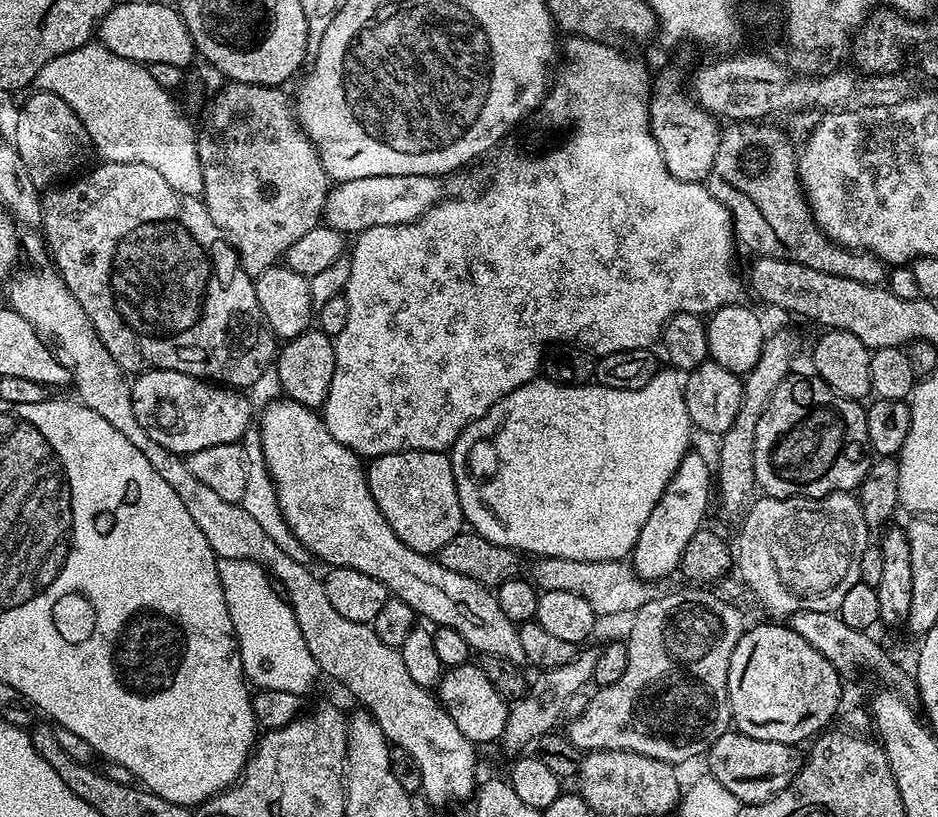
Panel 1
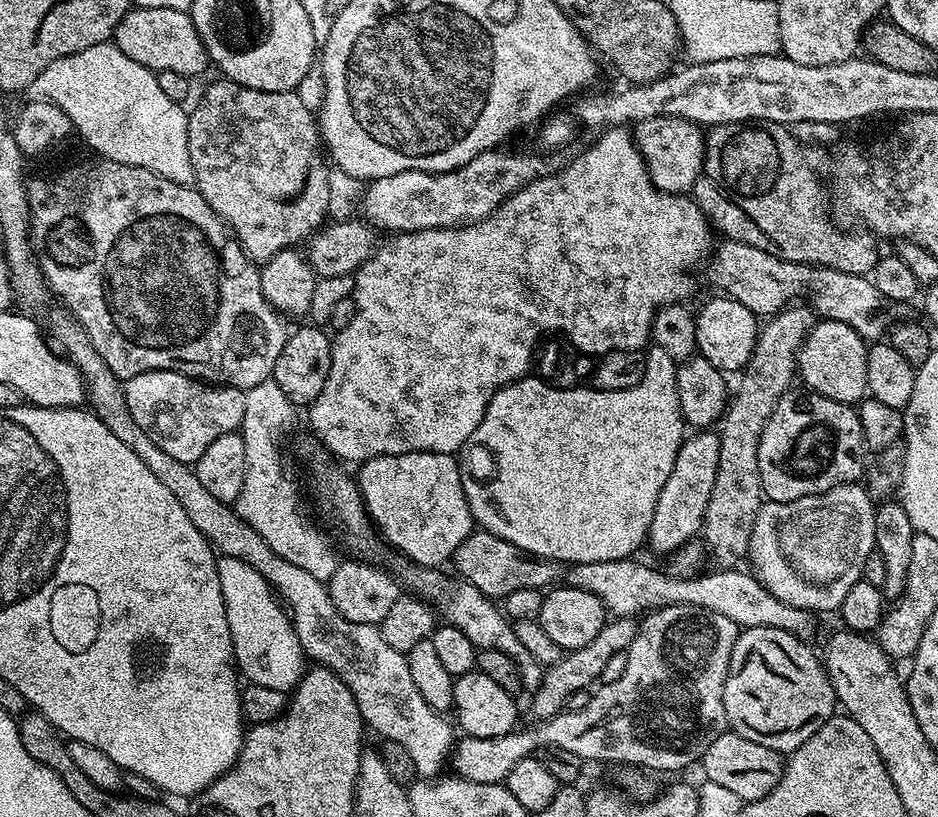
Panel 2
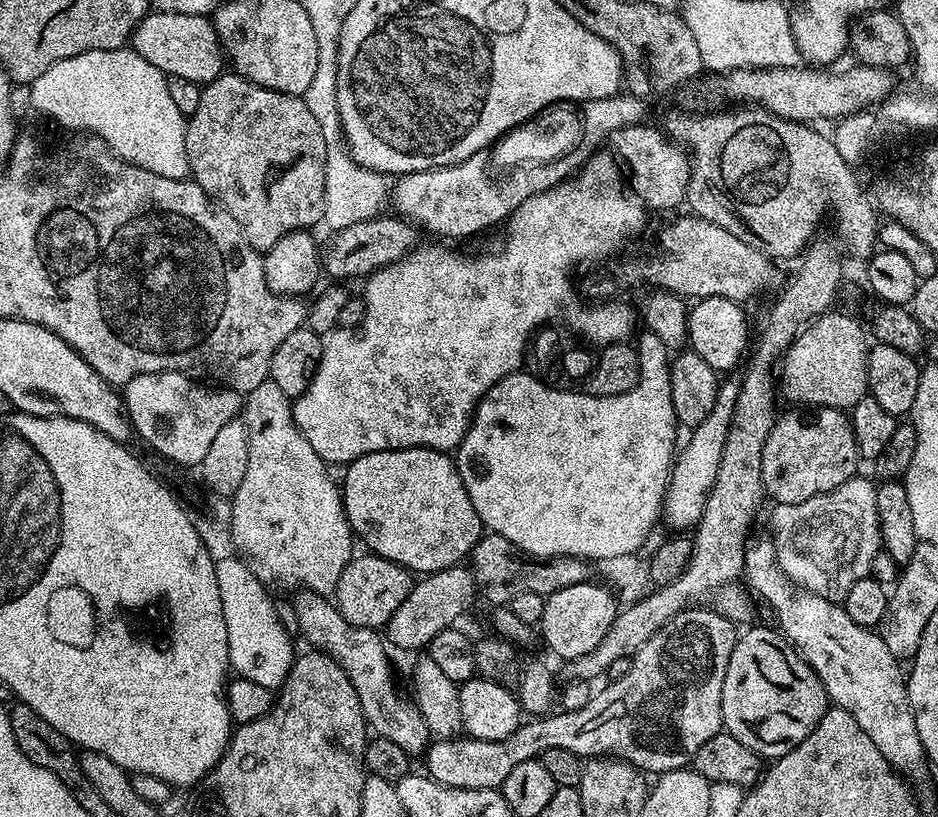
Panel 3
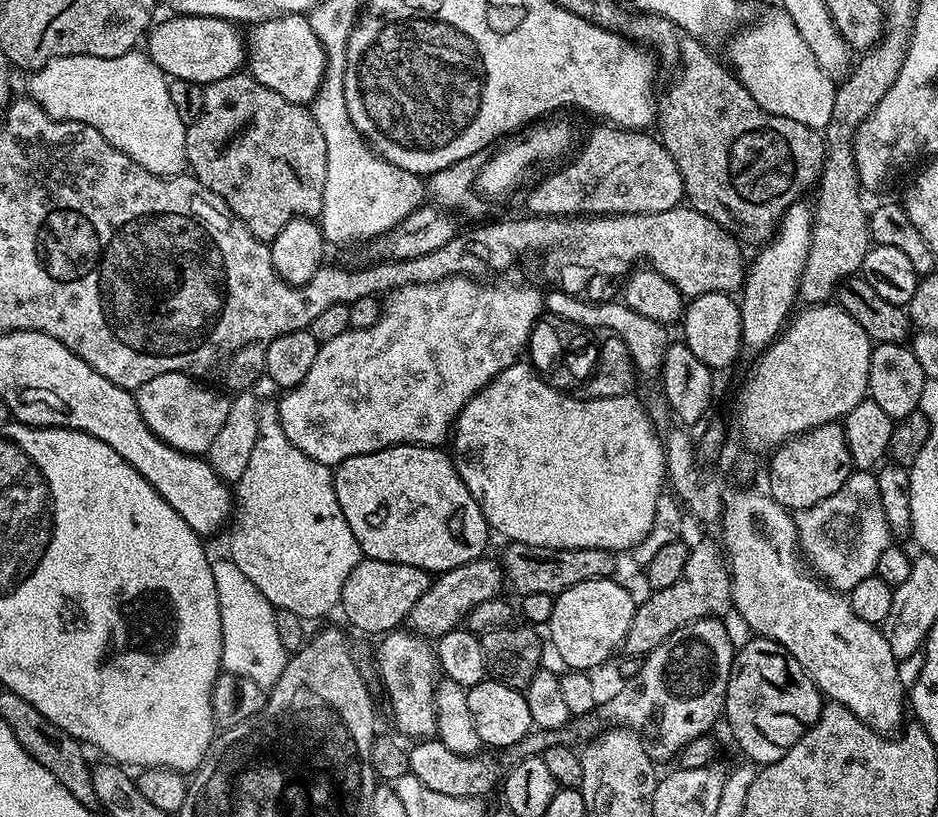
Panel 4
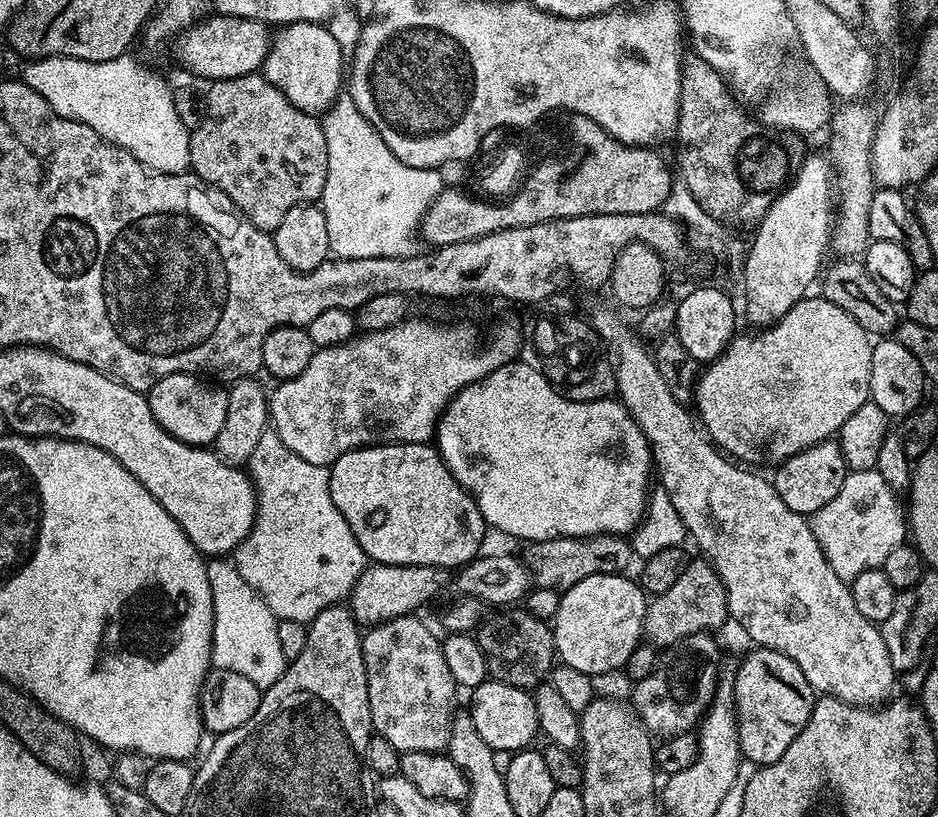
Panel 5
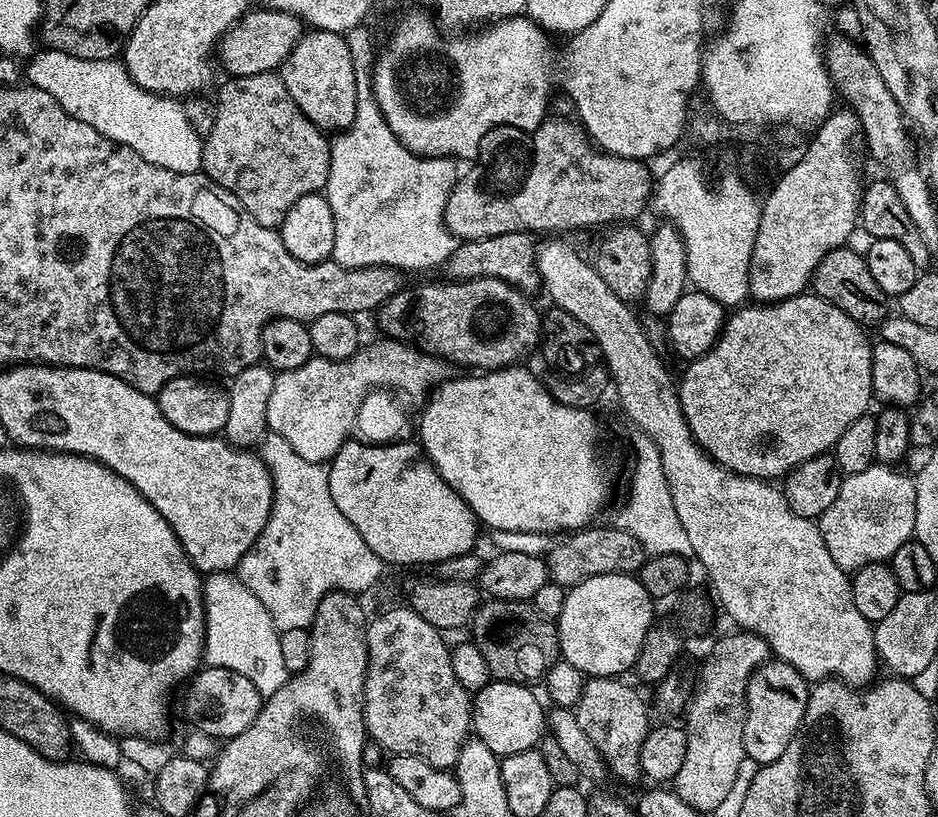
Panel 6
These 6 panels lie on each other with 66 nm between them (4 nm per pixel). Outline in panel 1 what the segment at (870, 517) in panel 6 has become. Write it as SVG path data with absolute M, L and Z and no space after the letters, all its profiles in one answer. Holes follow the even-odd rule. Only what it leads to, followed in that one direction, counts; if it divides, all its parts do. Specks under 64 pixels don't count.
M831 492L829 496L791 496L783 500L777 496L761 495L760 500L753 499L750 507L743 513L742 521L744 525L740 528L740 548L735 549L734 564L740 568L739 579L742 581L743 587L748 588L765 604L768 608L773 608L777 612L777 617L790 618L798 610L822 610L823 612L839 613L842 606L842 598L850 590L850 586L860 583L860 567L862 566L862 554L870 547L870 529L868 524L862 518L862 510L860 509L860 501L852 492Z

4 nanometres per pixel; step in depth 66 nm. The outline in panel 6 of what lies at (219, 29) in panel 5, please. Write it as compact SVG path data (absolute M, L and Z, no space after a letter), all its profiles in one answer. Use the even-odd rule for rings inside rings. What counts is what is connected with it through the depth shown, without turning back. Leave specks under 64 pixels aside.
M263 6L257 8L257 12L255 10L245 12L239 22L233 28L229 28L219 42L218 60L220 56L229 77L276 72L306 31L304 21L294 14Z

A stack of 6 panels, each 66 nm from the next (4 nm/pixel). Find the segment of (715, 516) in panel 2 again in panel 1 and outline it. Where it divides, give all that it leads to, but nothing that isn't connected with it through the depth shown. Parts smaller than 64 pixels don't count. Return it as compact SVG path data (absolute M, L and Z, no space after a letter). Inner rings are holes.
M776 332L773 336L771 333L765 339L762 354L758 354L758 362L754 362L754 370L750 370L748 375L743 377L744 397L738 410L738 418L734 418L734 426L730 426L730 430L726 430L723 436L719 437L720 469L715 469L714 476L718 488L720 484L722 504L732 516L739 517L749 507L750 497L757 491L754 474L754 429L758 426L758 418L762 416L762 410L770 402L774 390L783 380L787 380L793 371L792 359L799 348L800 340L792 332Z

